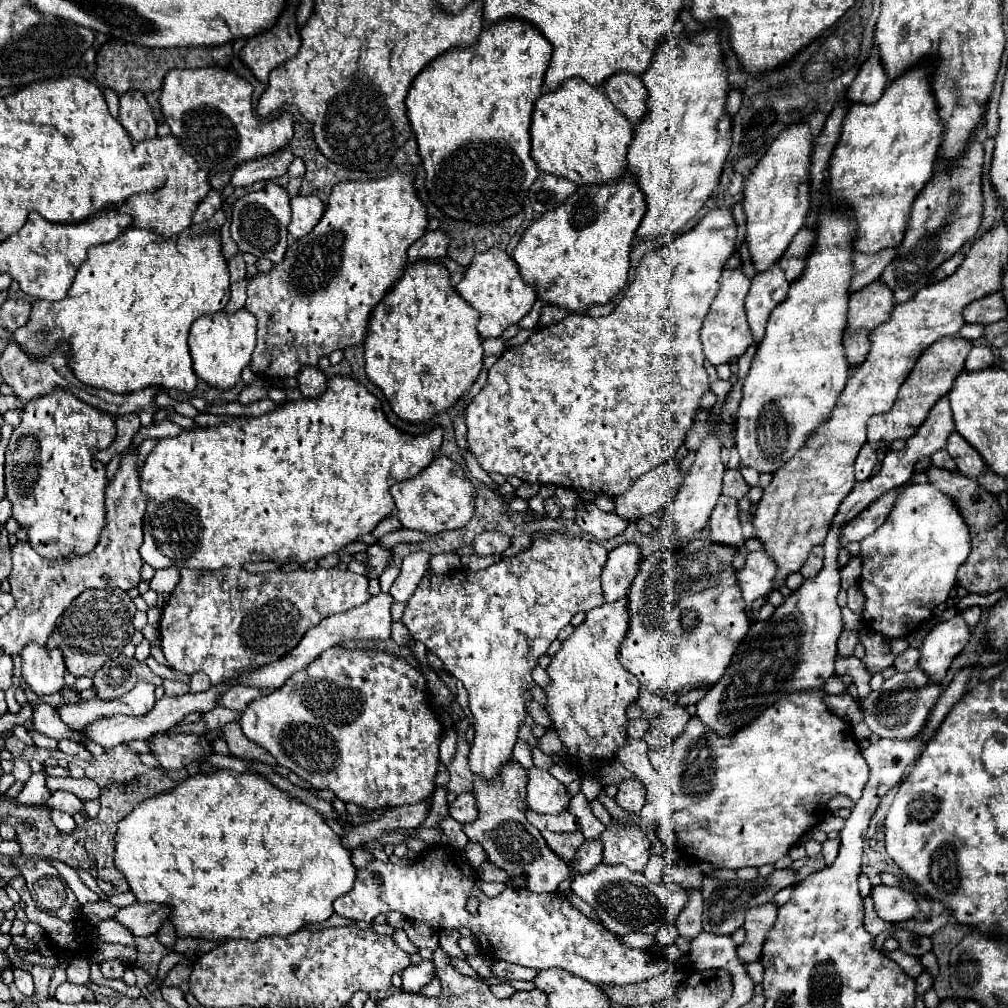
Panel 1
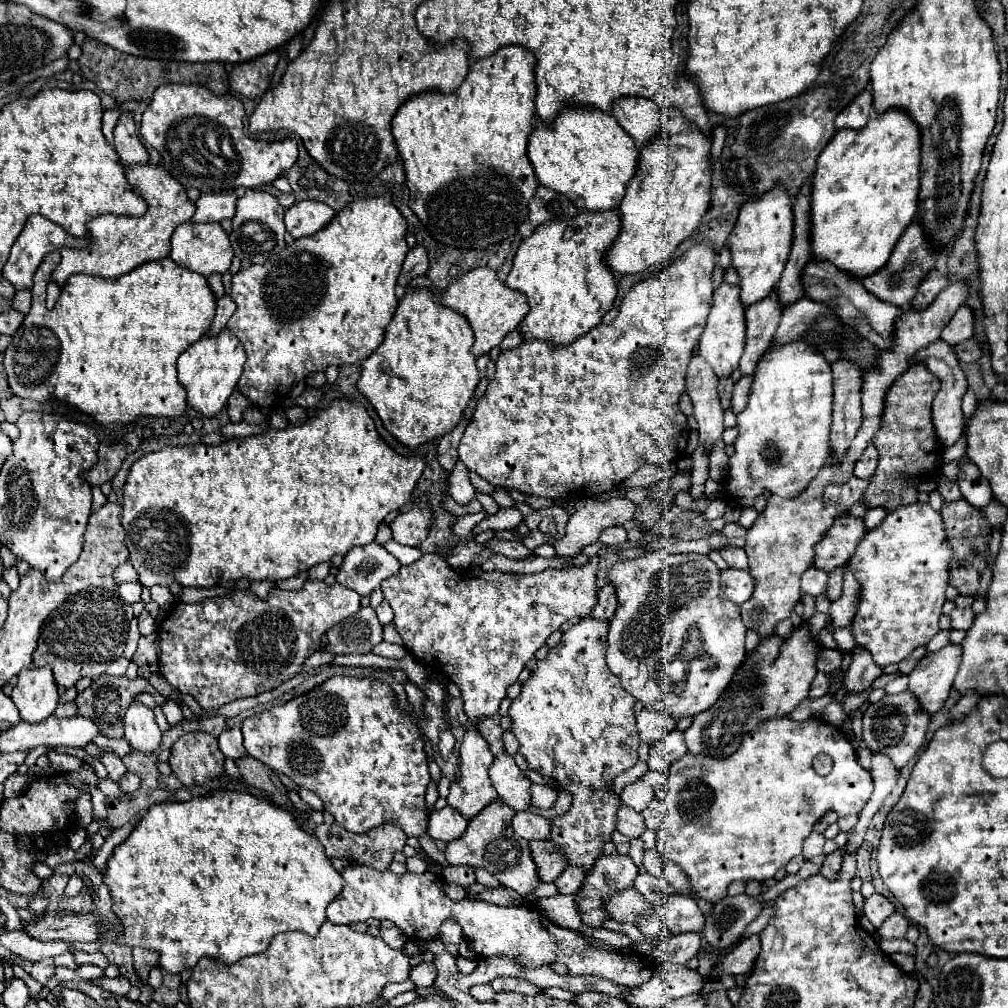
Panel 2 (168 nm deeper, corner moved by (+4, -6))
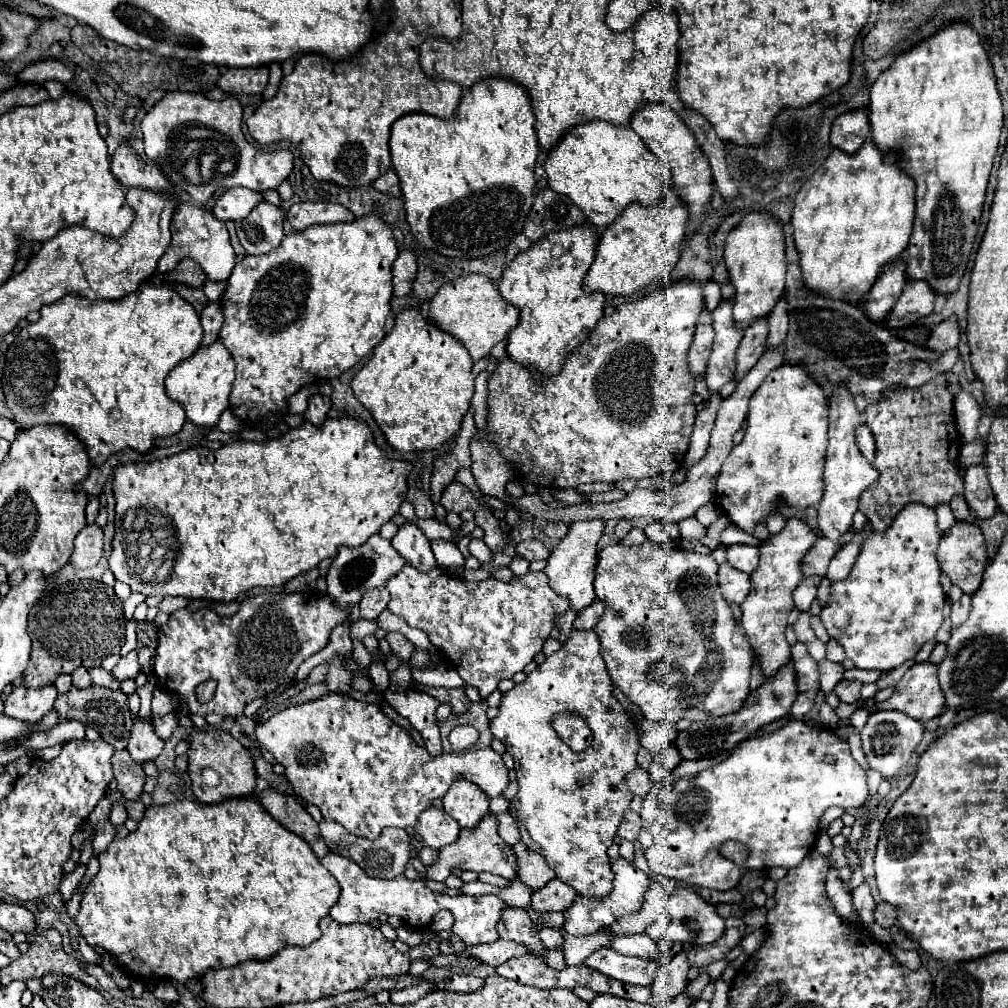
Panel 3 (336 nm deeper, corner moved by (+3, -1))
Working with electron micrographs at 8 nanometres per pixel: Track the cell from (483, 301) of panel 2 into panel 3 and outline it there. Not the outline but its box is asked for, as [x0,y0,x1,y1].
[428,274,518,362]

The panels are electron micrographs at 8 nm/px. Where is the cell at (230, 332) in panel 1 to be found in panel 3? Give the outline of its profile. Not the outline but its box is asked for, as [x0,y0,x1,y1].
[166,342,234,428]

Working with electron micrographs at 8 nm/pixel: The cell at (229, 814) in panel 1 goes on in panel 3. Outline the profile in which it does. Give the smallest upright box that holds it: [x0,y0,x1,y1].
[76,798,340,984]

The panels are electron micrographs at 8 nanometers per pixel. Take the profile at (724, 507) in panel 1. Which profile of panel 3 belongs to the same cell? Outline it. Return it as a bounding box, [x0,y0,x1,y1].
[726,544,760,574]

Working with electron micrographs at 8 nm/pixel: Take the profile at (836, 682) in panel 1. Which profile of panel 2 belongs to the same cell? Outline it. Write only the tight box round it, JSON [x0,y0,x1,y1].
[809,673,831,699]

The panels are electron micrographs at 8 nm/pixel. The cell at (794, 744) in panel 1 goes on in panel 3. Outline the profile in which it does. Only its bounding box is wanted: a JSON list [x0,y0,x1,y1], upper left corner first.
[642,720,866,890]

